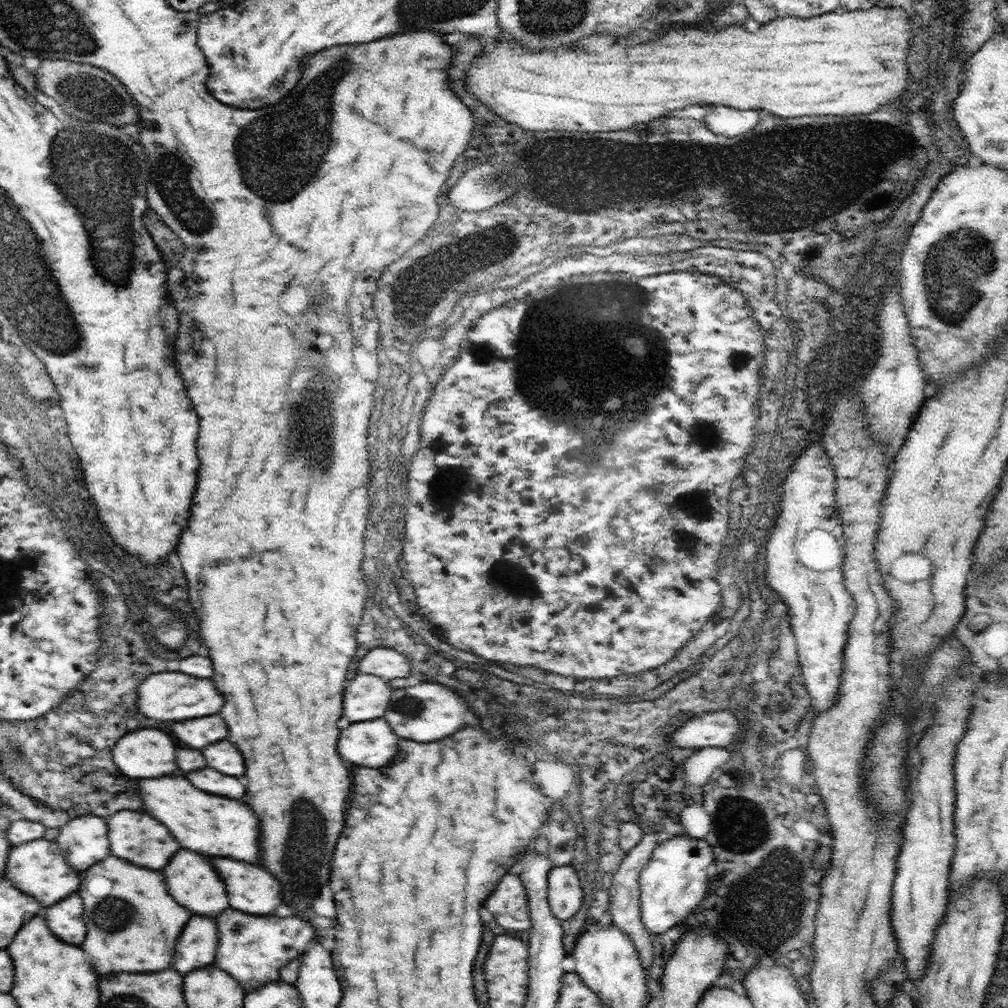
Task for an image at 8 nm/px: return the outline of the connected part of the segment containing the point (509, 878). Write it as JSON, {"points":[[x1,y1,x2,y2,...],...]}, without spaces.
{"points":[[519,874,504,875,492,896,486,900,486,908,504,928,525,930,531,927,527,892]]}

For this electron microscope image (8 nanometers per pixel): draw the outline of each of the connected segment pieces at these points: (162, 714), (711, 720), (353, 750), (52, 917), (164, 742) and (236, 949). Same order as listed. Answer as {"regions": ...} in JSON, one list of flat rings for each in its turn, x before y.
{"regions":[[[162,672,162,674,152,674,140,683,137,704,140,712,152,720,176,722,176,720,216,714,220,712,224,700,222,694,214,688,214,682,208,678,194,678,182,672]],[[713,711,686,721,668,740,674,747,724,747,736,744,742,735,742,722,734,714]],[[384,718,354,722,340,730,338,752,352,766,380,768,396,756,398,738]],[[78,892,47,908,47,925,60,940,74,945,84,942,87,928,84,924,83,900]],[[142,728,122,736,112,756,116,766,130,778,158,778,178,770,176,742,156,728]],[[228,908,215,921,218,922,218,950,213,964,231,974,245,992,267,982,278,982,280,969,292,959,302,956,315,938,314,927,296,916,258,916]]]}

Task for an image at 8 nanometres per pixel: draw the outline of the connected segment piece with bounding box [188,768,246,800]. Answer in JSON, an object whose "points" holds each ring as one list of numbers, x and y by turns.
{"points":[[202,768,202,770,190,772,188,780,204,792,222,794,222,796,228,796,228,798,234,798,234,800,240,800,246,792,246,788,238,782,238,778,218,774,218,770,214,770,214,768]]}

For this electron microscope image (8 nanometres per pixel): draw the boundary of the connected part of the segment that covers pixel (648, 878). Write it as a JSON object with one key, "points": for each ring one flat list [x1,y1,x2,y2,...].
{"points":[[688,835,672,837,652,851,651,859,639,874,641,919,652,935,663,933,690,916,708,892,708,868,714,862,711,846]]}

